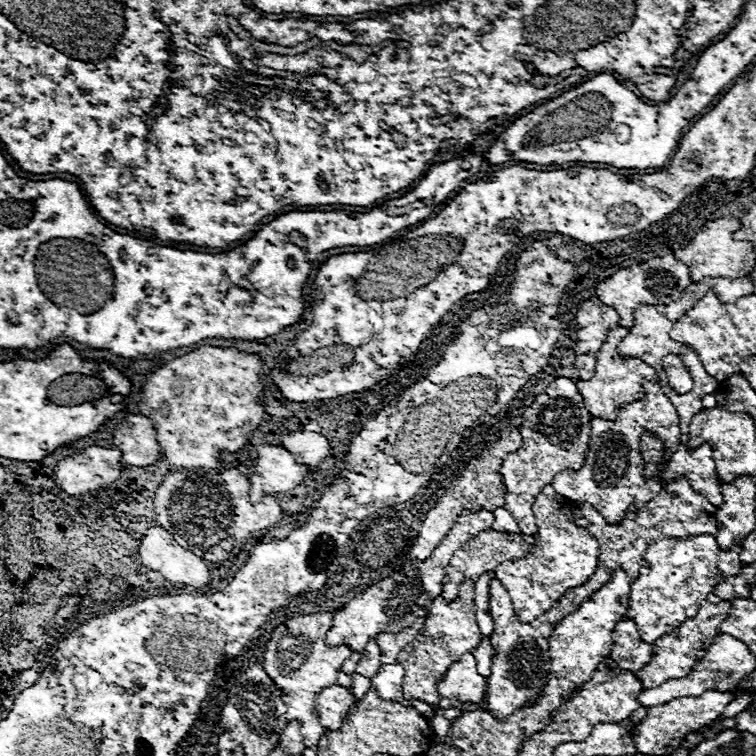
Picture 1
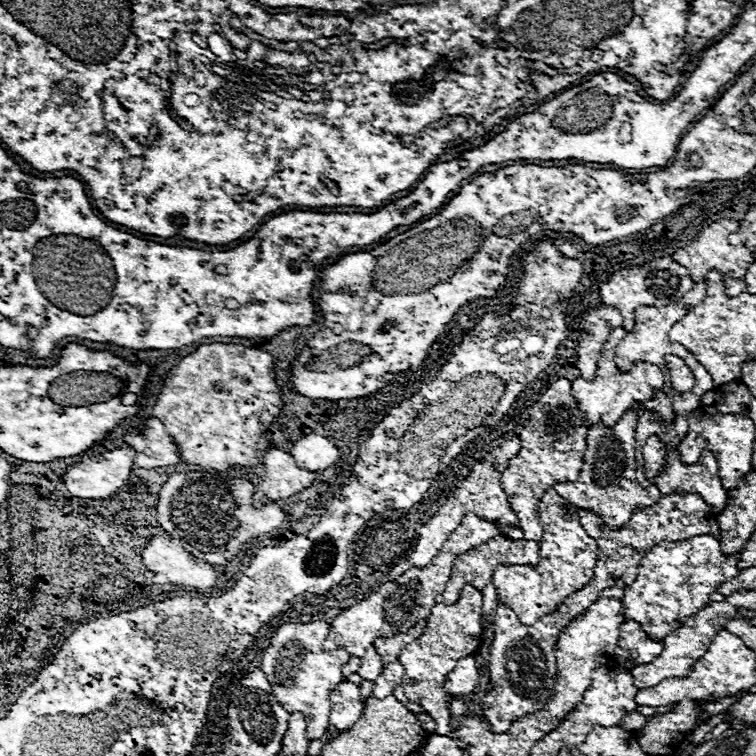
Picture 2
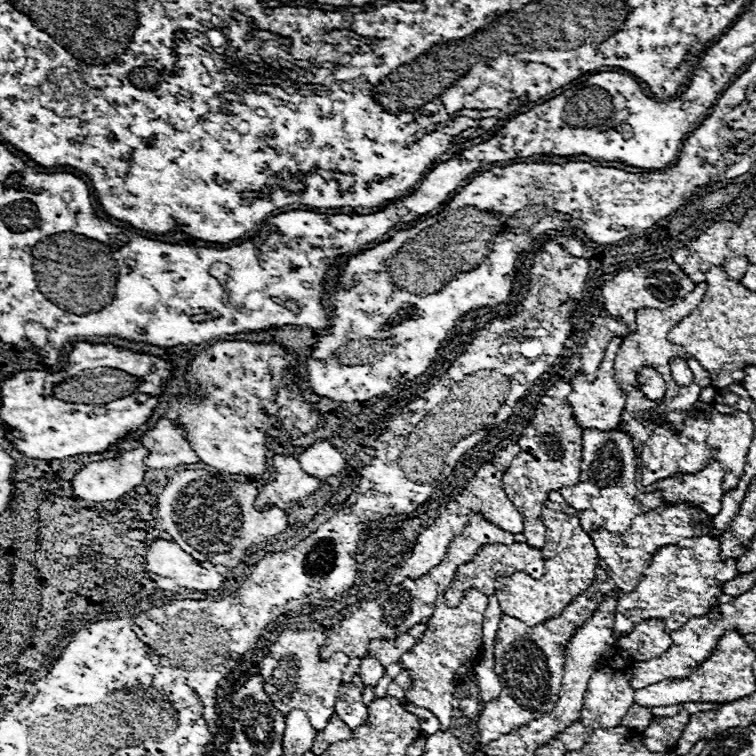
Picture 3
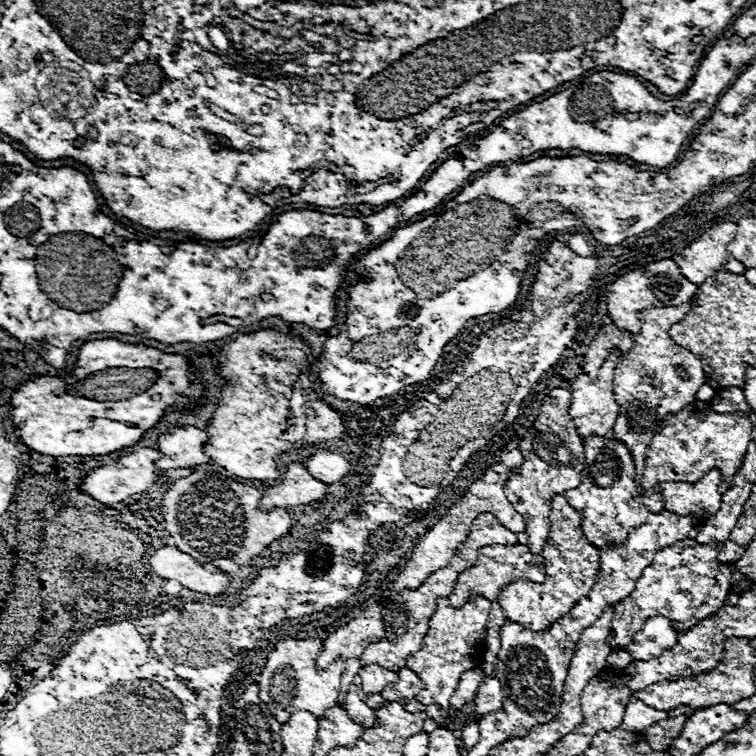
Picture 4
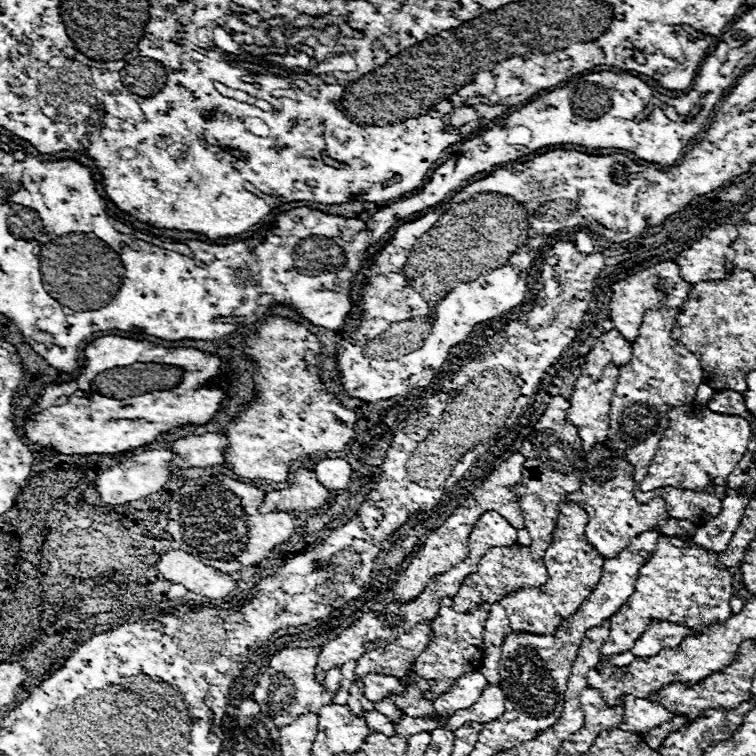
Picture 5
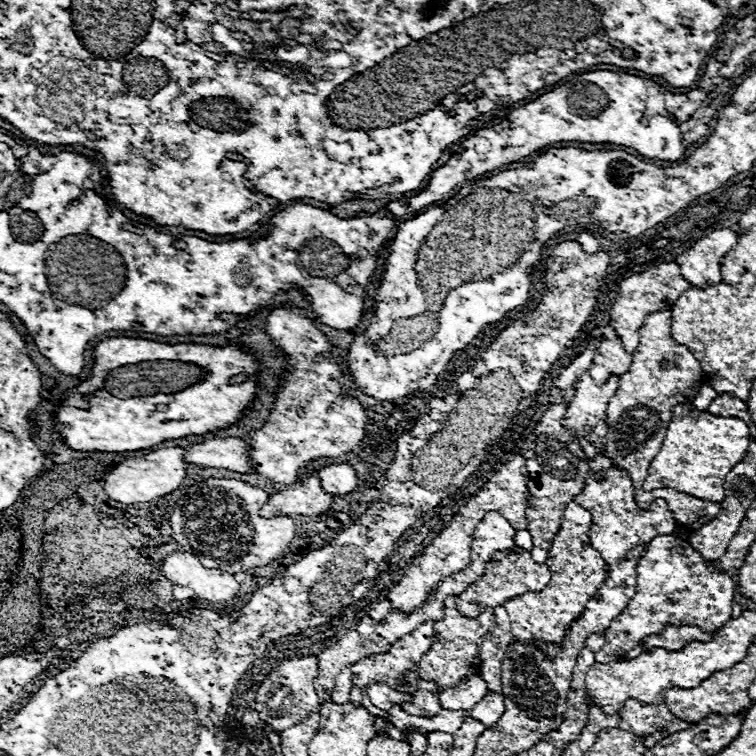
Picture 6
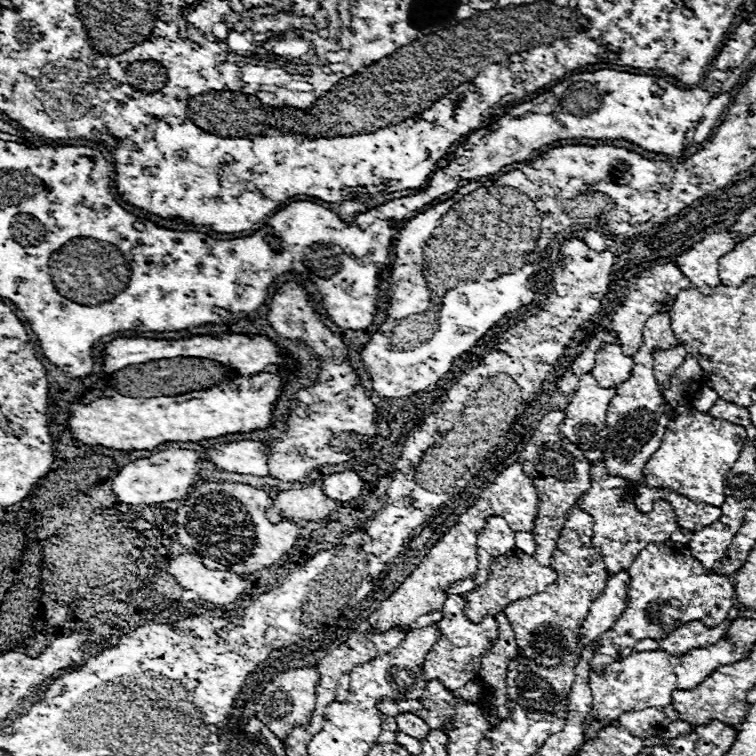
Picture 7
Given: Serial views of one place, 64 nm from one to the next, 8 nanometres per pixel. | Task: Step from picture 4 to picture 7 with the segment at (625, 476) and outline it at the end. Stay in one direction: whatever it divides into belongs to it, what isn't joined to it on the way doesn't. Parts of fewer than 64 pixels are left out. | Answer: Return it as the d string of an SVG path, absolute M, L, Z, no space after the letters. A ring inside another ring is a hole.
M602 460L592 464L590 478L592 478L592 482L590 482L588 494L584 494L580 498L578 508L586 510L594 518L592 546L596 546L598 554L604 558L608 574L616 574L624 568L630 568L642 548L646 548L650 542L664 542L666 538L670 538L672 532L678 530L676 514L674 514L670 502L656 500L654 508L650 512L636 510L634 500L628 496L630 488L628 488L626 478L608 474Z

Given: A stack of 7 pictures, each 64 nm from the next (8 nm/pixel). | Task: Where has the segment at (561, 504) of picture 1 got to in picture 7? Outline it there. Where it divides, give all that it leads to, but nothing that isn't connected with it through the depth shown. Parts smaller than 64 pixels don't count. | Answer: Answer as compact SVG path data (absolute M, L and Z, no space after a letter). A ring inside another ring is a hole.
M574 506L568 512L564 530L560 532L560 538L550 562L550 566L558 574L556 582L548 586L546 592L534 594L530 598L522 598L504 608L504 614L508 616L512 630L516 634L520 652L544 666L554 666L562 660L562 656L572 652L572 648L576 646L580 624L584 622L590 610L590 604L606 588L608 572L602 556L594 550L590 542L592 528L594 528L594 518L588 512Z

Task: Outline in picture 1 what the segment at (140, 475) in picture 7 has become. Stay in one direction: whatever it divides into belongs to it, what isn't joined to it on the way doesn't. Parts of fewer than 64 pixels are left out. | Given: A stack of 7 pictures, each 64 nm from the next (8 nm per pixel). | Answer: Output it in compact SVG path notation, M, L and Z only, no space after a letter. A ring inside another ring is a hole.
M86 446L72 456L60 458L54 466L52 480L70 496L92 494L120 478L124 468L120 456L120 450Z

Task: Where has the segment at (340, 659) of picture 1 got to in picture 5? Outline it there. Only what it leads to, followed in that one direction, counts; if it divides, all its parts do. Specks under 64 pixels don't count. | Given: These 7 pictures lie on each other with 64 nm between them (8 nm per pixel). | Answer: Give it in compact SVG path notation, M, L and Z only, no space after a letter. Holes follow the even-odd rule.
M298 646L282 648L278 654L270 658L270 664L264 676L258 680L254 688L254 700L260 704L264 714L268 714L274 720L278 728L292 724L300 714L306 714L306 712L318 714L322 706L332 704L332 698L338 692L338 684L342 676L340 668L328 670L326 680L316 682L316 676L314 676L316 658L318 658L318 650L312 646L310 648L298 648Z

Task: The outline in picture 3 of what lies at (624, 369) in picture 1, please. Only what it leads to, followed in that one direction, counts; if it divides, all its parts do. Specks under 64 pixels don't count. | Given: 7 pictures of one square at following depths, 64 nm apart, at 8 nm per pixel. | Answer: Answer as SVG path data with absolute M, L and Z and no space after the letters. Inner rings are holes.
M612 338L612 342L608 344L606 352L604 352L604 358L600 362L600 370L598 370L598 376L596 380L589 382L578 376L570 380L572 386L572 392L568 396L568 402L572 404L574 408L574 414L576 414L576 420L578 424L586 430L586 428L598 428L598 430L614 430L620 422L620 416L622 416L622 410L626 406L626 392L622 392L618 380L614 378L614 358L616 358L616 352L618 352L618 346L620 346L622 338ZM642 368L638 372L638 388L642 390L642 394L648 398L648 400L658 400L664 396L664 380L662 376L652 370L652 368Z

